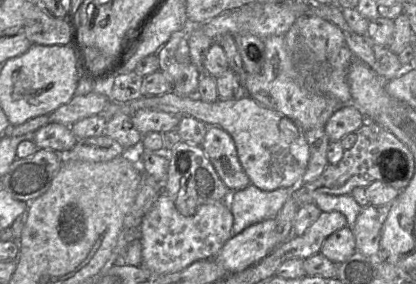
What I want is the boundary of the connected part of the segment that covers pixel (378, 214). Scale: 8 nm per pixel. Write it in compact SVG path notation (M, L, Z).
M390 205L362 208L351 228L356 242L356 251L365 256L377 256L387 261L387 254L380 247L383 224L389 214Z

